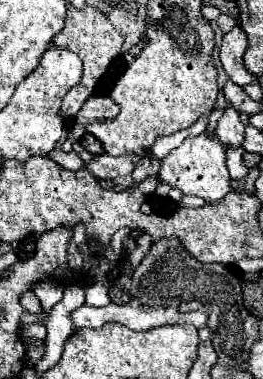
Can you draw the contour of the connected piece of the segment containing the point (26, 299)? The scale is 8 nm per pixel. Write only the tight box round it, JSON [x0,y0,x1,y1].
[20,290,42,314]

